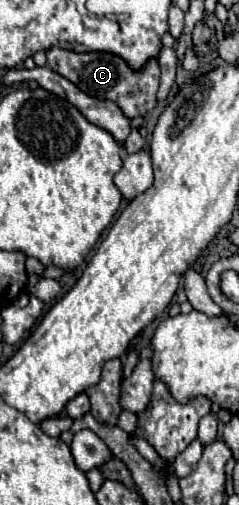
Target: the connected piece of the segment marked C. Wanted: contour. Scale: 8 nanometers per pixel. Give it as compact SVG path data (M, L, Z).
M52 47L48 49L48 67L60 73L62 77L66 77L68 81L72 81L74 85L78 85L84 93L98 99L114 101L130 119L138 115L146 115L156 105L156 89L160 77L160 67L156 59L150 59L140 71L134 71L122 57L114 53L102 53L102 51L76 53L76 51Z

